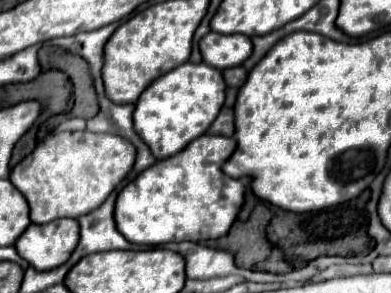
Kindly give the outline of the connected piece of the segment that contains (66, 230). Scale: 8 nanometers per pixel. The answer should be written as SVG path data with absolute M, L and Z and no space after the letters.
M58 219L50 225L30 225L26 233L16 241L16 251L24 257L34 269L46 271L56 269L78 245L78 221L76 219Z

